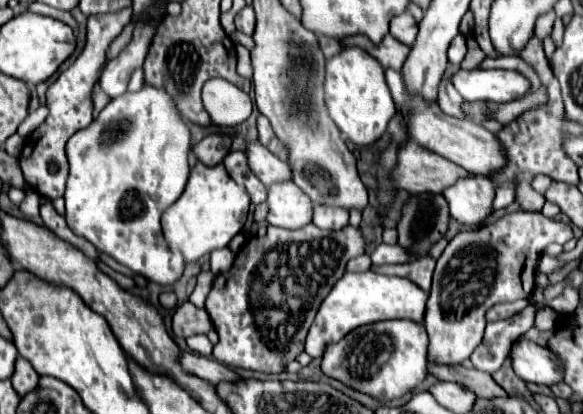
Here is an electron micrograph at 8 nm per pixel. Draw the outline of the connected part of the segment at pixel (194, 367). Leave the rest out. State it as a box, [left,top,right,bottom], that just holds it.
[180,352,244,384]

